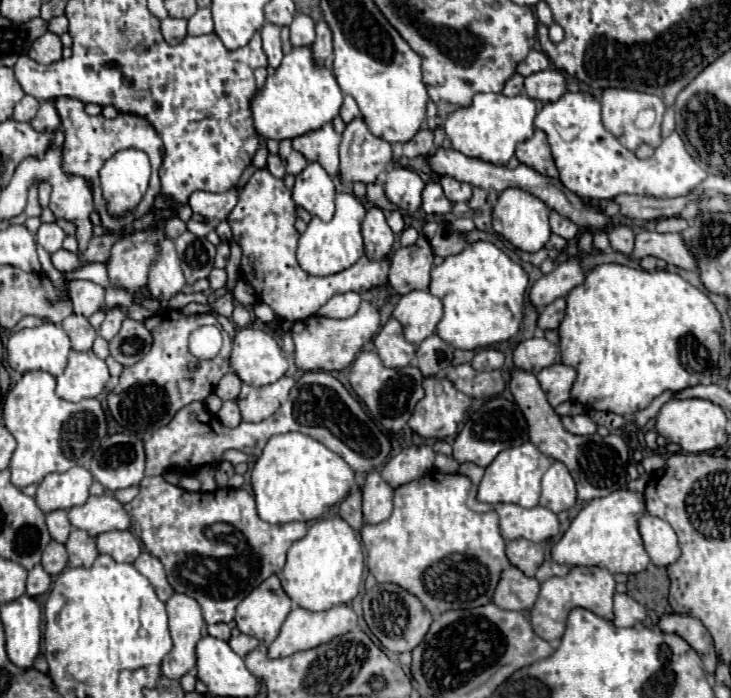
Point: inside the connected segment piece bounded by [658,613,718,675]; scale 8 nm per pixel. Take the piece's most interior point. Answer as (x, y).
(691, 630)

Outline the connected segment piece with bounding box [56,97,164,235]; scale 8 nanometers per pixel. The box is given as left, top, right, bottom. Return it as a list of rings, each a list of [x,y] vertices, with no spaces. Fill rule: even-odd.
[[[60,97],[56,99],[56,109],[60,113],[60,119],[62,119],[62,125],[64,125],[64,135],[66,135],[66,141],[64,141],[64,147],[62,147],[62,169],[64,173],[70,173],[70,175],[80,175],[80,177],[86,177],[86,181],[90,181],[90,189],[92,189],[92,195],[94,195],[94,207],[102,219],[102,227],[108,229],[110,233],[124,233],[130,223],[134,219],[140,219],[144,217],[152,205],[154,205],[154,199],[158,197],[160,193],[160,181],[158,181],[158,169],[162,165],[162,157],[164,157],[164,145],[162,145],[162,137],[158,137],[156,129],[142,117],[138,115],[126,115],[126,113],[120,113],[116,119],[104,119],[102,115],[86,115],[84,113],[84,103],[76,101],[76,99],[68,99],[68,97]],[[120,149],[140,149],[144,151],[148,157],[150,157],[150,163],[152,163],[152,179],[150,179],[150,187],[144,195],[144,199],[140,201],[140,205],[130,211],[128,215],[124,217],[112,217],[108,211],[106,211],[106,203],[102,199],[102,191],[100,191],[100,181],[98,181],[98,171],[102,167],[102,163],[112,157],[116,151]]]

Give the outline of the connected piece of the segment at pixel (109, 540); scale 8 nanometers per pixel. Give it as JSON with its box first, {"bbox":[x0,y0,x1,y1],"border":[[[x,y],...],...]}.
{"bbox":[96,531,142,563],"border":[[[108,531],[96,537],[96,545],[100,553],[112,555],[116,561],[132,563],[142,553],[140,541],[134,537],[132,531]]]}

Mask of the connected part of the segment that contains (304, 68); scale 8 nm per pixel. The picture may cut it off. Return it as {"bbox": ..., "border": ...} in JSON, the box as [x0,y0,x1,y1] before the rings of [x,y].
{"bbox":[252,47,344,139],"border":[[[294,47],[288,55],[284,55],[282,65],[274,75],[268,77],[266,87],[256,93],[252,101],[252,117],[254,127],[264,139],[294,139],[308,131],[316,131],[340,113],[344,103],[344,93],[336,85],[336,77],[330,67],[318,65],[312,47]]]}

